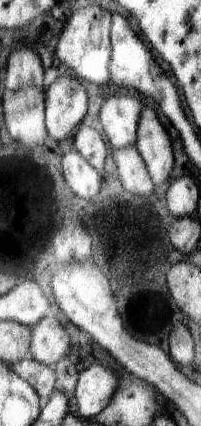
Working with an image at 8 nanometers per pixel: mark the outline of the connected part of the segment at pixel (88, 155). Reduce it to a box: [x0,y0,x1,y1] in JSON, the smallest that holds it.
[73,126,108,174]

